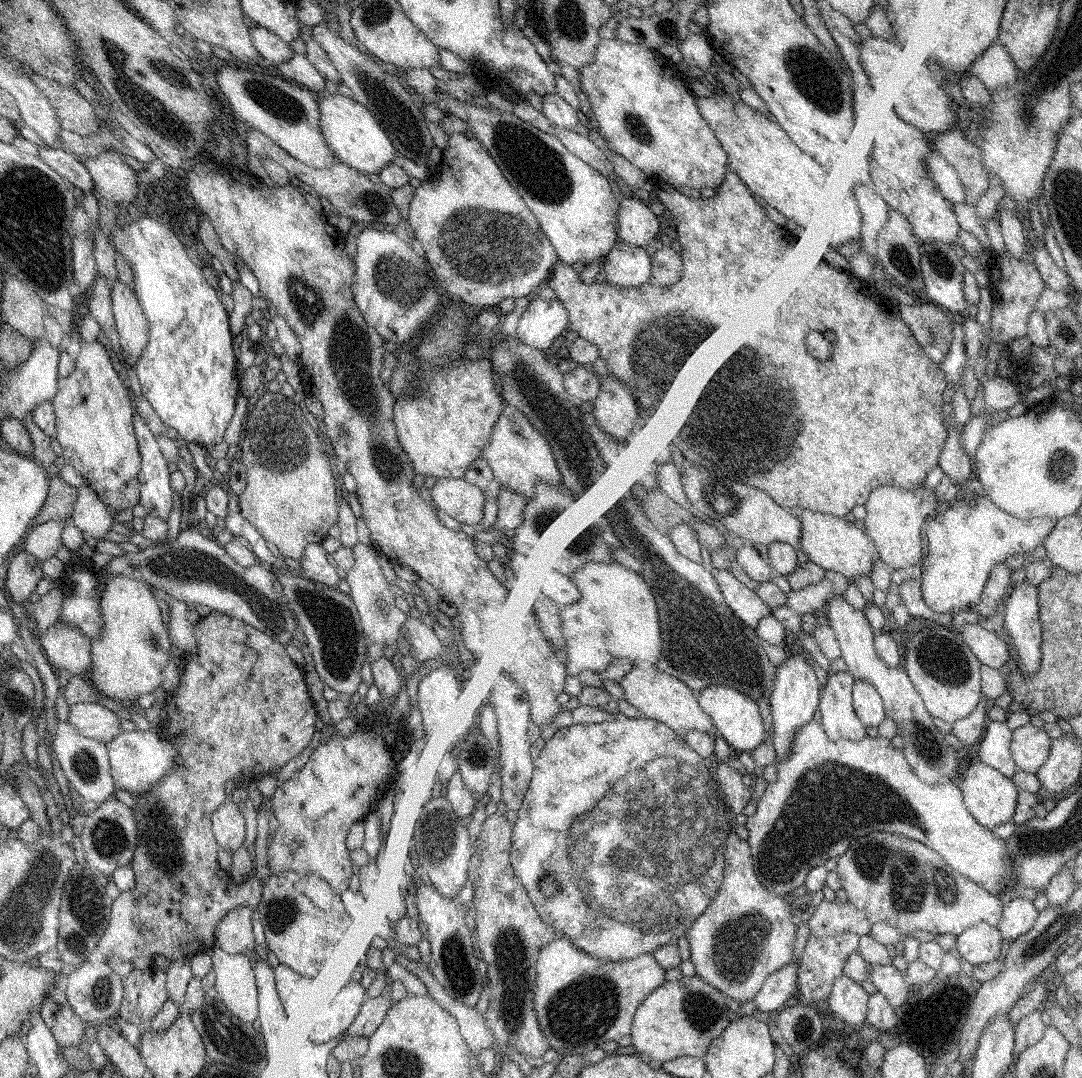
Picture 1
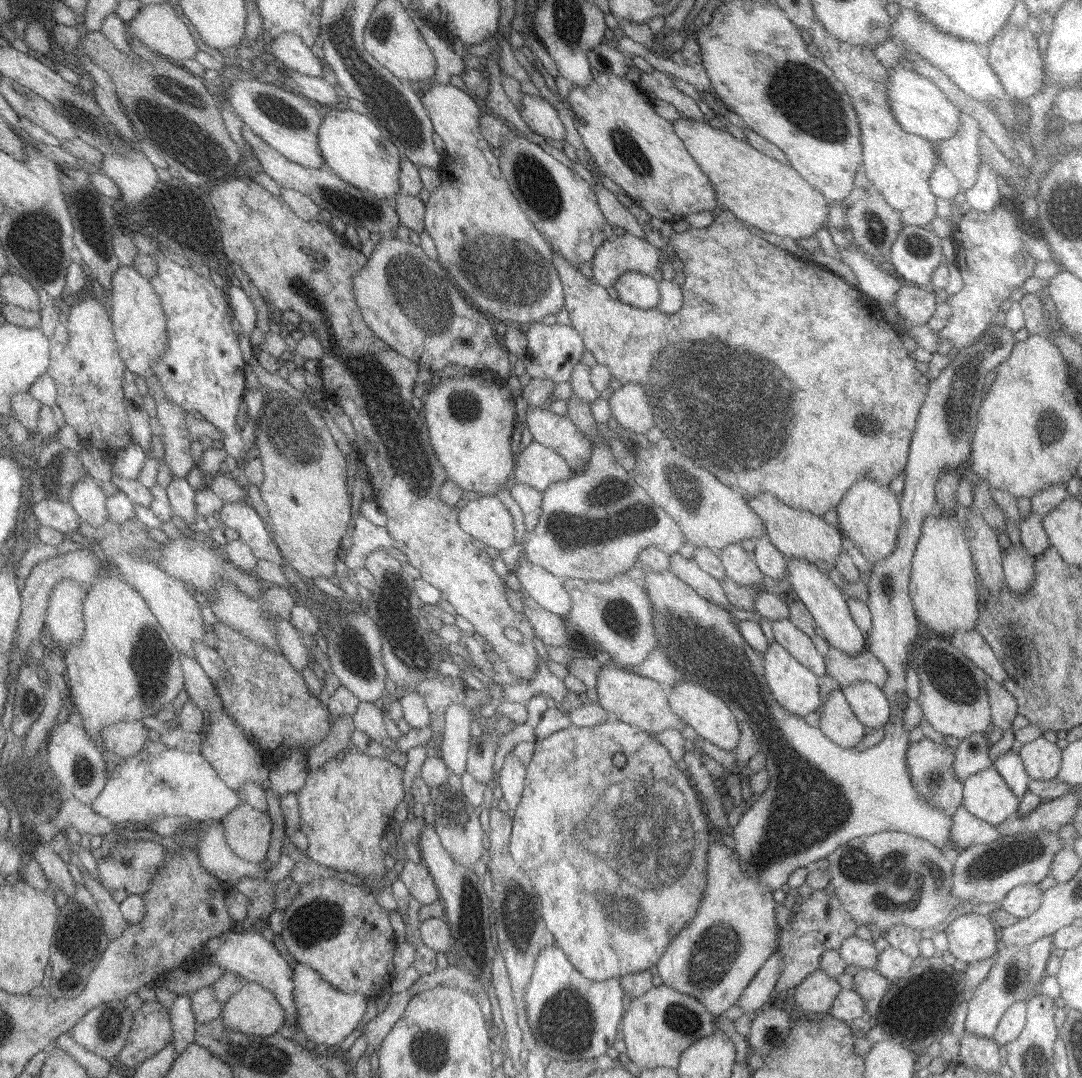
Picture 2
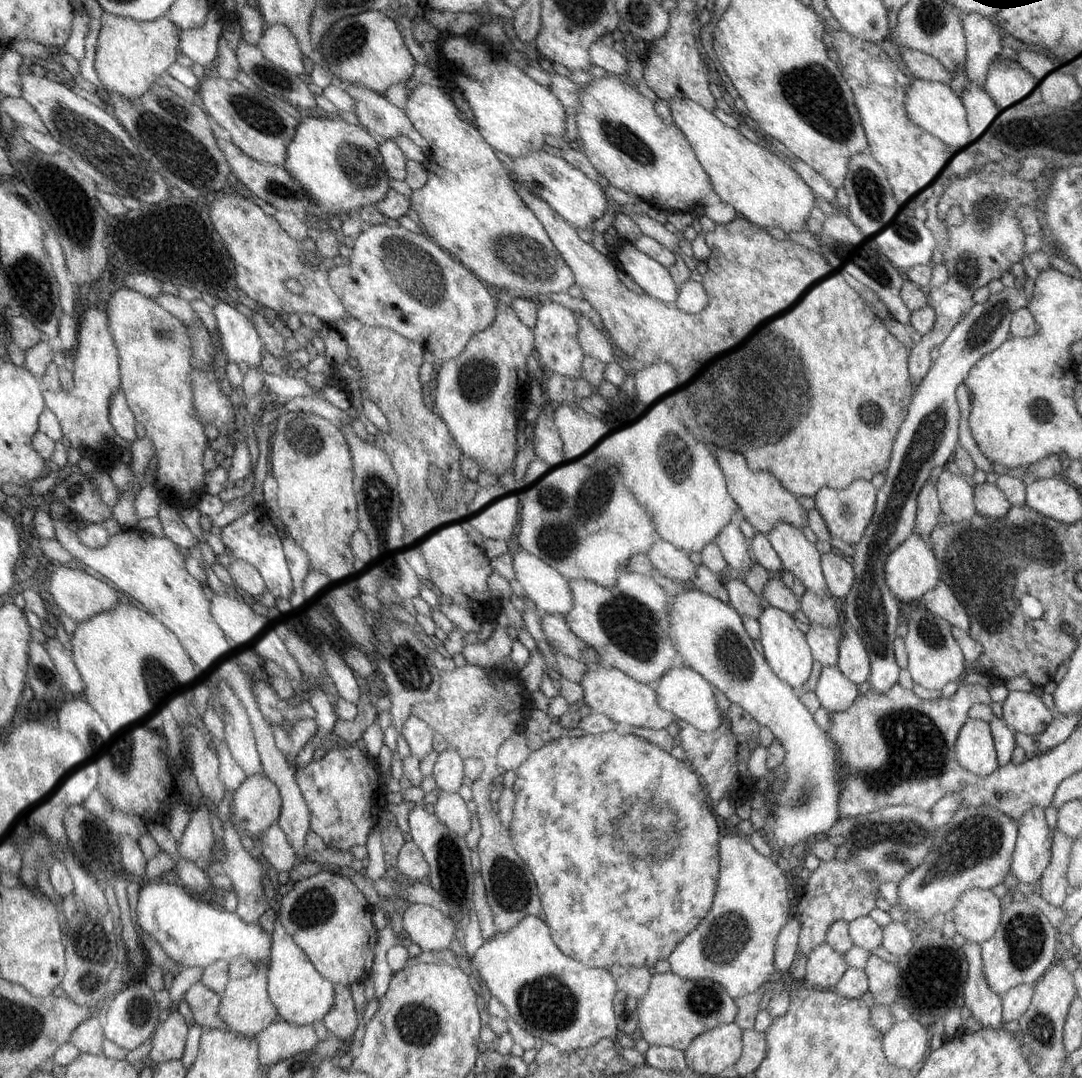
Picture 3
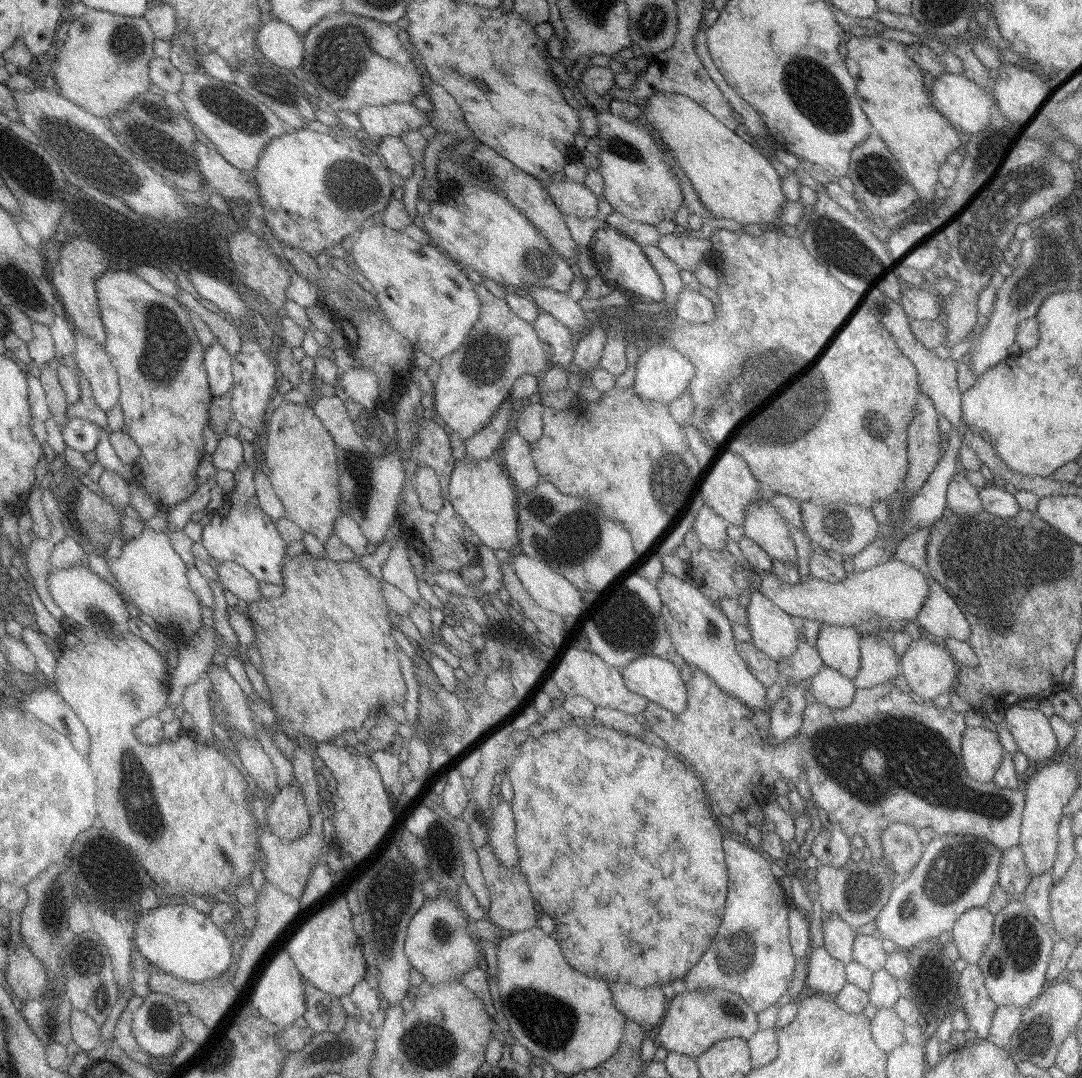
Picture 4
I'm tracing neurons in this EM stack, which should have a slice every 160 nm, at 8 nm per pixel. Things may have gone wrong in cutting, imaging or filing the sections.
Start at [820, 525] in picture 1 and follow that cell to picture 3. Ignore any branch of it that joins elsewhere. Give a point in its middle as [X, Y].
[761, 500]

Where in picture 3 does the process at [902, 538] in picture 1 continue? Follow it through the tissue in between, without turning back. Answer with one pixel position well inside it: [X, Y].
[847, 514]

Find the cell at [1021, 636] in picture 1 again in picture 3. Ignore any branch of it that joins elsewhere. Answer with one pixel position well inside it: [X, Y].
[990, 502]

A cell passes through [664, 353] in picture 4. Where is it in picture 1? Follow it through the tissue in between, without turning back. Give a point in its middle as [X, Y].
[615, 407]

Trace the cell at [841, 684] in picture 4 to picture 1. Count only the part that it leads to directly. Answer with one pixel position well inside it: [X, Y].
[837, 715]

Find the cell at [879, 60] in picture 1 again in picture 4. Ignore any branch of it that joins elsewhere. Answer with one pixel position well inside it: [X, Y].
[967, 106]

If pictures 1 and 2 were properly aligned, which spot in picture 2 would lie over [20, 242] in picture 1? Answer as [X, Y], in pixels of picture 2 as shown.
[37, 240]

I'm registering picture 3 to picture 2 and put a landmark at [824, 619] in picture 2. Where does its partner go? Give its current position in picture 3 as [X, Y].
[814, 595]

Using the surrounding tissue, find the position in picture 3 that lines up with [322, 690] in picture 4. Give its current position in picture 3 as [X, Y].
[310, 674]

